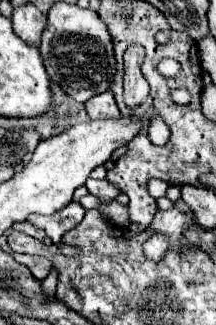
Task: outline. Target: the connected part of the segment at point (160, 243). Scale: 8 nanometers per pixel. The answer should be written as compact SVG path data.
M153 233L153 235L145 241L145 245L143 245L143 253L145 253L145 257L151 259L151 261L163 259L165 253L167 253L167 249L169 249L169 243L167 243L167 237L165 237L163 233Z

